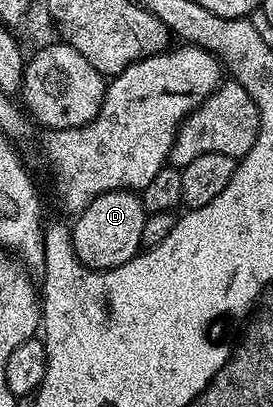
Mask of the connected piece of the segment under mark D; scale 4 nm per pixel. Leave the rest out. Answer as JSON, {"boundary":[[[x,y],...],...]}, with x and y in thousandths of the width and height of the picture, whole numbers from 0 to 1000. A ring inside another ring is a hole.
{"boundary":[[[465,464],[410,467],[396,477],[366,477],[300,521],[282,523],[286,541],[249,570],[253,597],[271,602],[271,629],[311,658],[352,668],[392,668],[399,658],[454,654],[487,629],[502,629],[524,607],[520,577],[527,575],[527,545],[538,536],[535,509],[520,501],[509,474]]]}

